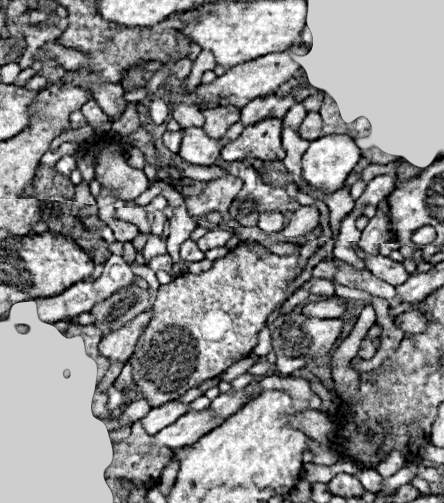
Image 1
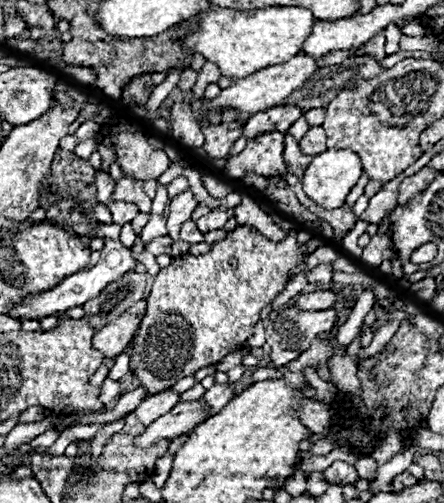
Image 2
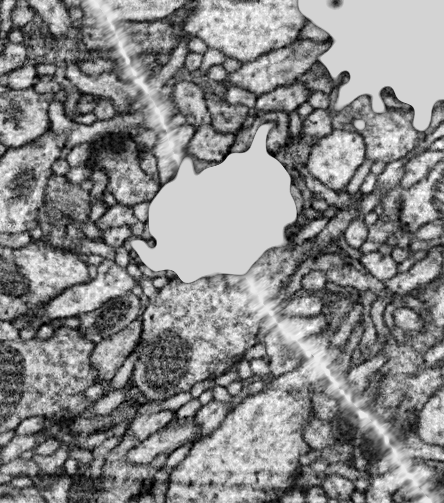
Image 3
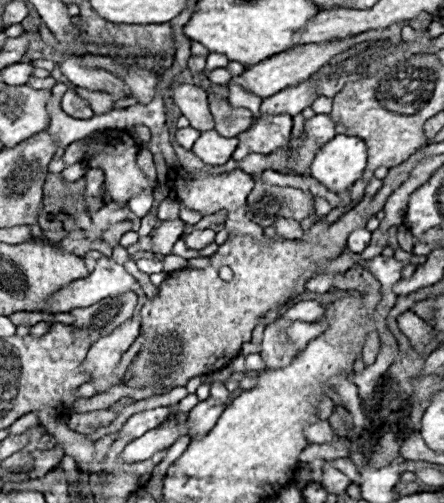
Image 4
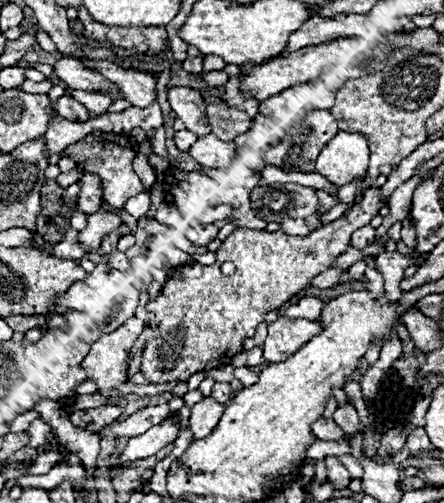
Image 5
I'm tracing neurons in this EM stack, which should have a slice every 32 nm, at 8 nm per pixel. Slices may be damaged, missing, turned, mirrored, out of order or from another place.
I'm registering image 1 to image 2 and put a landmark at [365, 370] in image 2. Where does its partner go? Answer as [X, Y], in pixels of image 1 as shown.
[368, 384]

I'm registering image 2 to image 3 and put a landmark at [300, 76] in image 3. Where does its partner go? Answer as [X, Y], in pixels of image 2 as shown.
[297, 92]

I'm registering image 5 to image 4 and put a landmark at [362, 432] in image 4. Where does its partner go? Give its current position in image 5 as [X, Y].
[365, 428]

